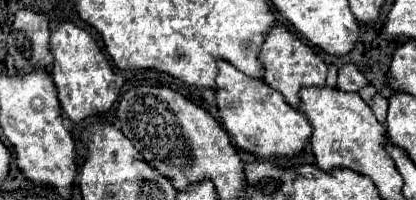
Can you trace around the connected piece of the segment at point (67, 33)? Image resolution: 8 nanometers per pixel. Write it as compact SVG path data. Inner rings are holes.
M62 23L50 37L50 49L54 55L50 75L58 89L58 99L66 117L72 123L82 123L90 117L108 113L124 85L124 79L116 77L114 69L110 67L108 59L104 57L92 35L76 27L74 23Z

